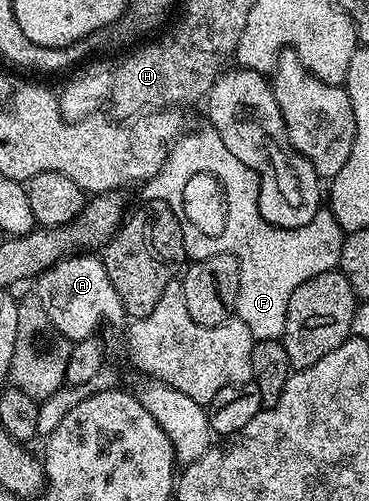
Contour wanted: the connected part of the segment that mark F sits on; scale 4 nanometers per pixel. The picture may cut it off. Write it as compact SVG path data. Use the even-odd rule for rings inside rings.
M233 157L232 165L234 165L232 189L238 195L238 203L236 203L236 195L234 195L234 199L227 203L225 225L222 228L221 235L218 237L206 236L193 222L181 218L184 249L193 260L207 259L209 255L218 255L221 252L235 255L240 266L240 288L234 308L235 318L241 319L246 324L250 329L253 340L280 339L284 334L286 309L294 289L298 289L298 285L302 285L318 273L326 273L339 268L340 254L342 253L346 232L333 217L331 210L328 209L317 211L316 216L310 221L306 221L301 227L275 227L273 223L267 223L260 215L260 206L258 205L260 178L249 167L242 165L242 161L238 161L238 157ZM260 275L288 275L288 279L260 279Z

